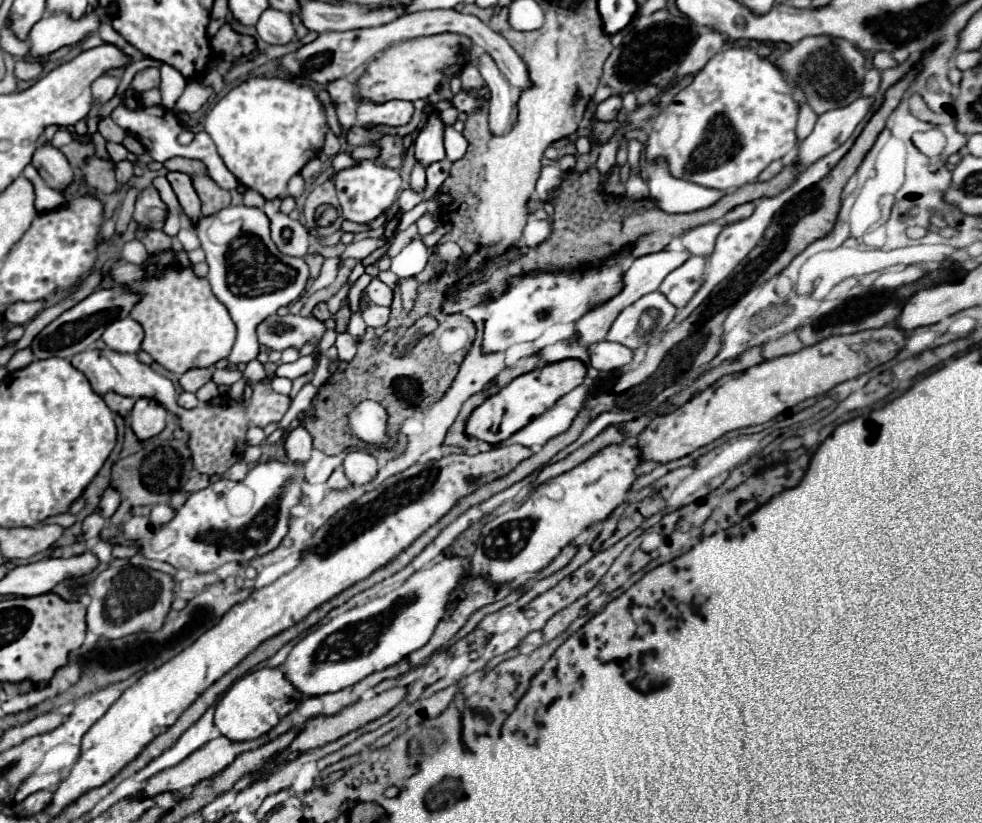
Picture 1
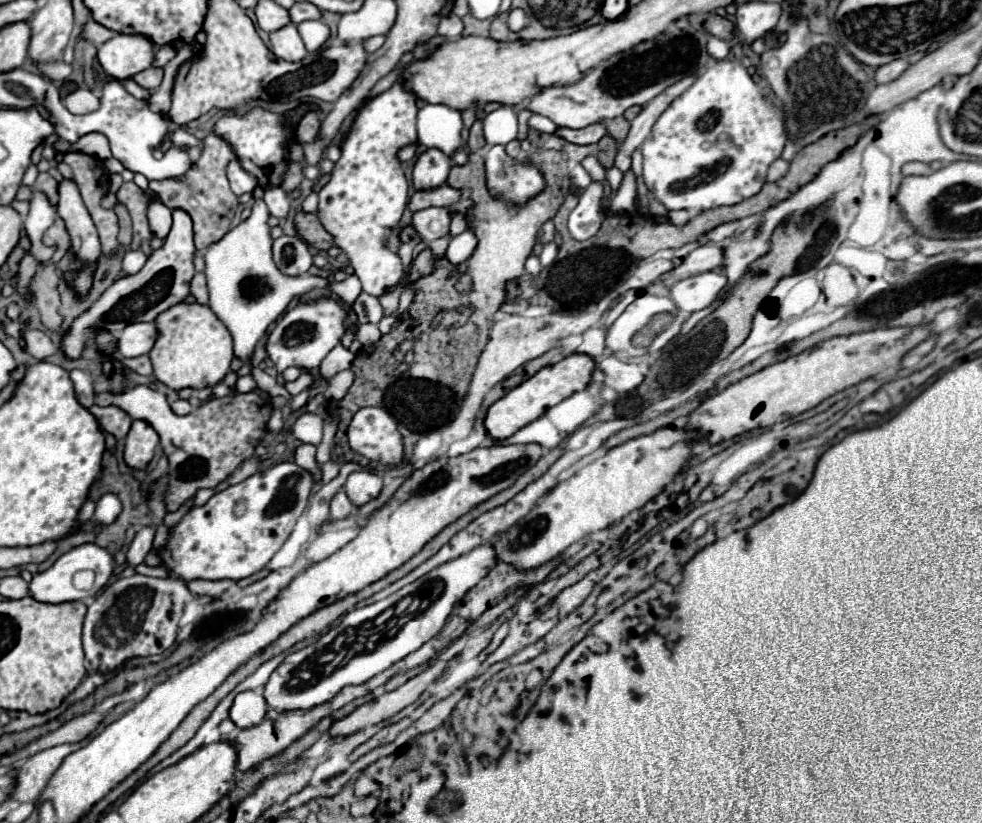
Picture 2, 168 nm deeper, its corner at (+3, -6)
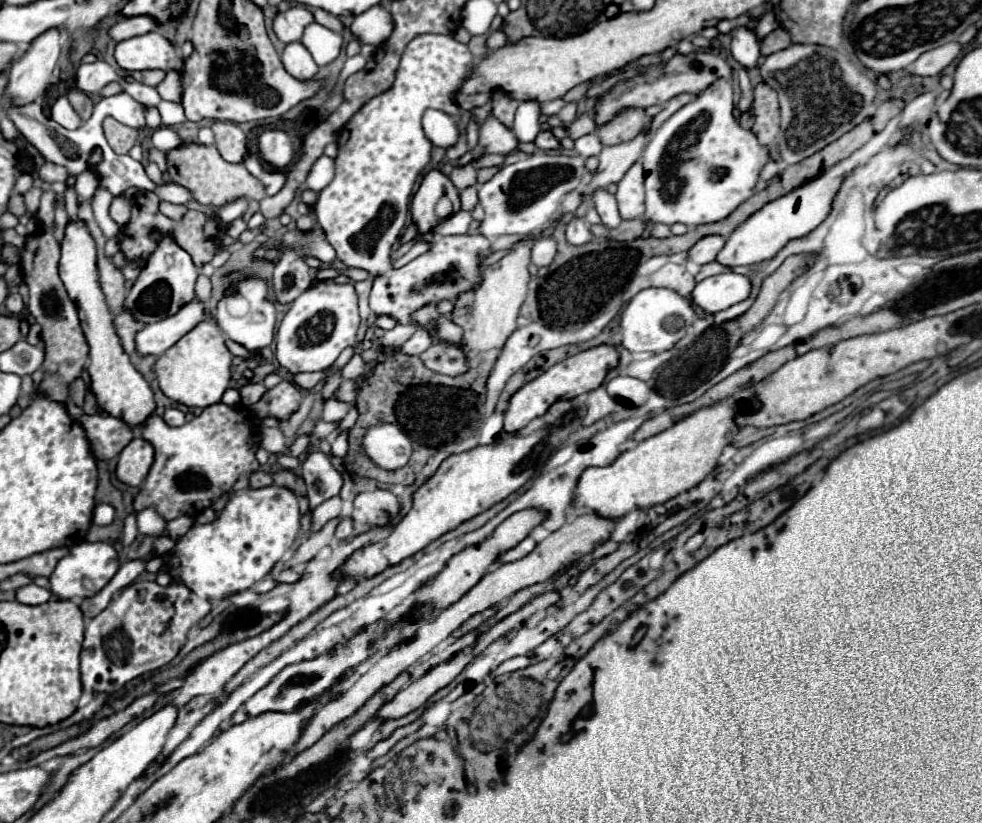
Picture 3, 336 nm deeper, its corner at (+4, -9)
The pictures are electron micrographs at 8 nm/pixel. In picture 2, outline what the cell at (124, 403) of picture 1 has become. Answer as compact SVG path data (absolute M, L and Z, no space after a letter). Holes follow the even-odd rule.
M91 406L89 410L95 414L99 426L105 432L111 432L115 438L127 436L133 418L129 418L129 414L125 414L121 408L117 408L117 406L105 406L105 408L103 406Z

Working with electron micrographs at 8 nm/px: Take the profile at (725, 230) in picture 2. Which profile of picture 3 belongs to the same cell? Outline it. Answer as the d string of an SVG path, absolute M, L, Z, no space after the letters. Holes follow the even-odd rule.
M710 235L700 239L690 251L688 251L688 259L694 261L696 265L706 265L712 263L716 259L716 253L724 247L724 237L720 235Z

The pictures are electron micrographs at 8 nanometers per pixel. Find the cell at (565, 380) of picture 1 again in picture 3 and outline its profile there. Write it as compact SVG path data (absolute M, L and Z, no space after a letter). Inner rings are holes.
M598 345L598 347L592 347L592 349L582 351L578 355L572 355L566 361L550 367L540 377L536 377L534 381L526 383L510 399L510 405L508 405L506 417L504 417L504 431L514 433L516 429L524 427L532 419L544 415L548 411L548 407L554 401L558 401L558 399L572 399L572 397L578 397L582 393L588 393L588 391L600 387L604 383L604 377L608 375L608 371L614 369L616 365L618 365L618 351L616 351L616 347L614 345Z

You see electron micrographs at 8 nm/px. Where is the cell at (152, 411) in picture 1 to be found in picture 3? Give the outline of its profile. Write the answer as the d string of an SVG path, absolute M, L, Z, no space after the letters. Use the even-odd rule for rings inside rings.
M134 437L118 457L116 477L130 487L138 487L146 479L152 461L154 461L152 445L142 437Z

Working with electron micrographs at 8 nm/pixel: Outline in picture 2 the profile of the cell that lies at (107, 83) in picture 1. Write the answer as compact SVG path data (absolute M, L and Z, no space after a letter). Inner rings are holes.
M79 88L65 98L65 106L73 114L89 114L89 112L97 110L97 106L101 106L101 100L93 90Z

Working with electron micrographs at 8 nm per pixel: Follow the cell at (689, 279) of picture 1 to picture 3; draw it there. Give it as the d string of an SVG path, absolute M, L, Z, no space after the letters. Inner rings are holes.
M722 273L708 277L696 285L692 291L694 303L700 305L706 313L718 313L750 297L752 281L748 275Z

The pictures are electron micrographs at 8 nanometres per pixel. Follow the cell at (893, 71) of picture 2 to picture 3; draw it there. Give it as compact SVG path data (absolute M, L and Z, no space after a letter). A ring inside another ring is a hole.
M950 41L946 45L940 45L936 49L922 53L914 63L914 73L916 75L938 75L938 73L942 73L942 69L946 69L960 55L960 49L962 49L962 45L958 41Z

